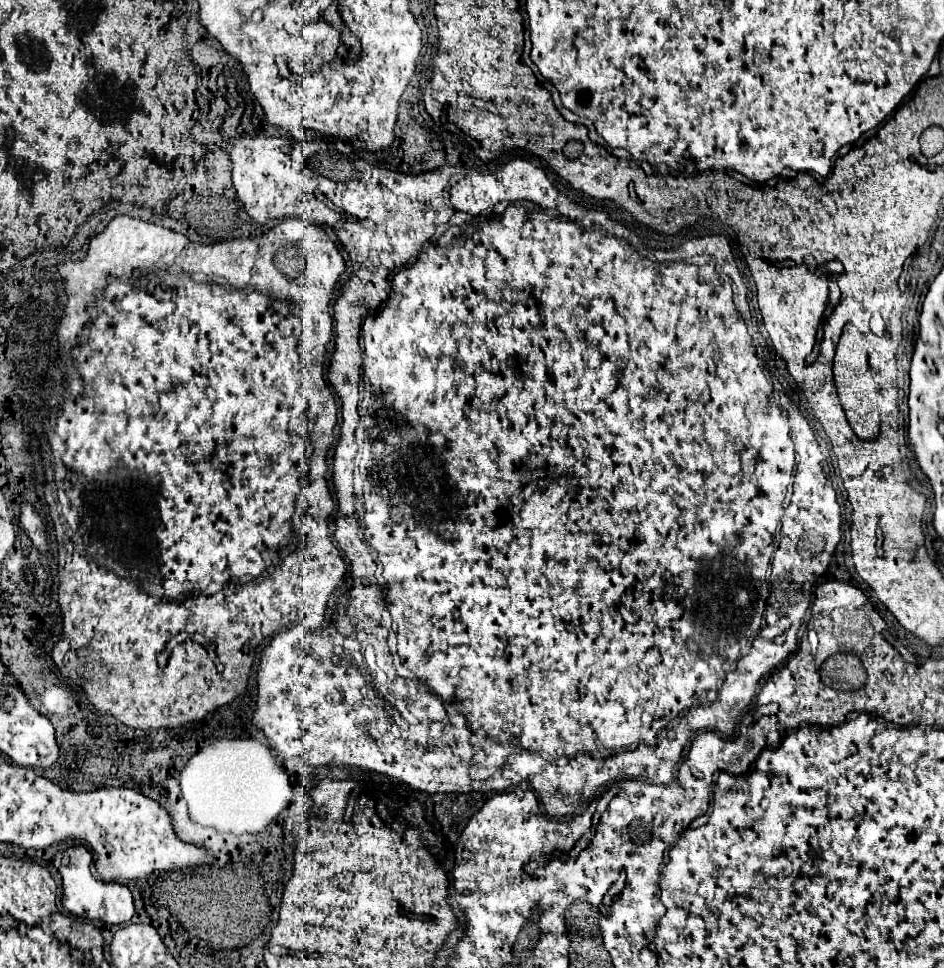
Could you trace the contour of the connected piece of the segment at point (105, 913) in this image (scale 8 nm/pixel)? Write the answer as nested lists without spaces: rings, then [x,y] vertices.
[[[72,846],[72,848],[66,848],[64,852],[56,852],[52,864],[62,874],[62,888],[64,888],[62,904],[74,916],[86,918],[86,920],[100,920],[106,924],[124,924],[134,916],[134,902],[128,886],[122,886],[118,882],[96,880],[90,872],[92,854],[88,852],[86,846]]]

